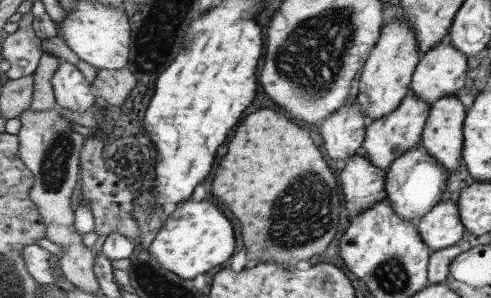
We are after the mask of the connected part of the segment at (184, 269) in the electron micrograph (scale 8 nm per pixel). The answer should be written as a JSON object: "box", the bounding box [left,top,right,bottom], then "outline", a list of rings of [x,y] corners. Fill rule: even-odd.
{"box":[147,197,234,279],"outline":[[[192,197],[188,198],[186,202],[182,202],[174,207],[169,212],[168,218],[163,221],[159,230],[156,232],[154,239],[149,243],[147,252],[150,257],[153,257],[158,265],[164,271],[170,271],[182,279],[192,279],[194,275],[206,273],[212,267],[224,266],[230,260],[234,253],[234,231],[232,225],[228,221],[216,205],[206,203],[206,201],[198,201],[194,203]]]}

